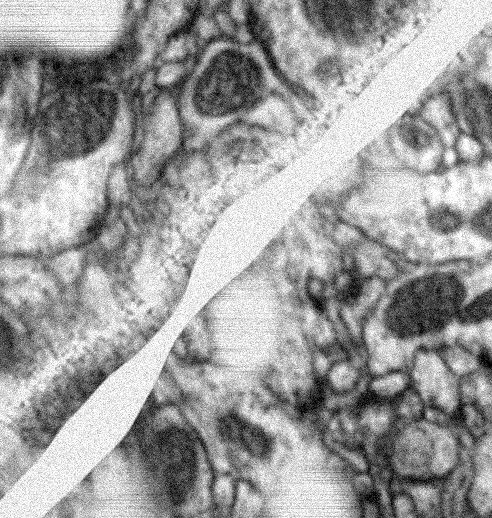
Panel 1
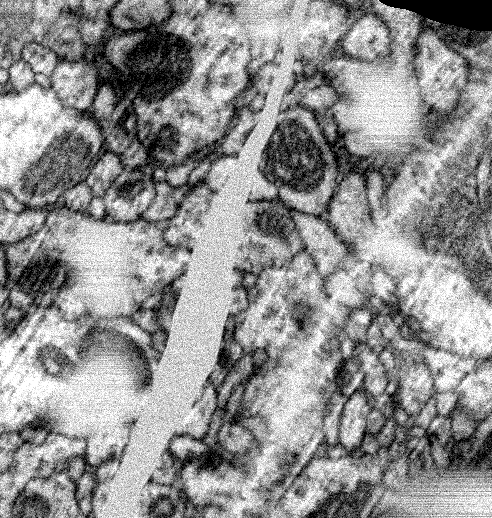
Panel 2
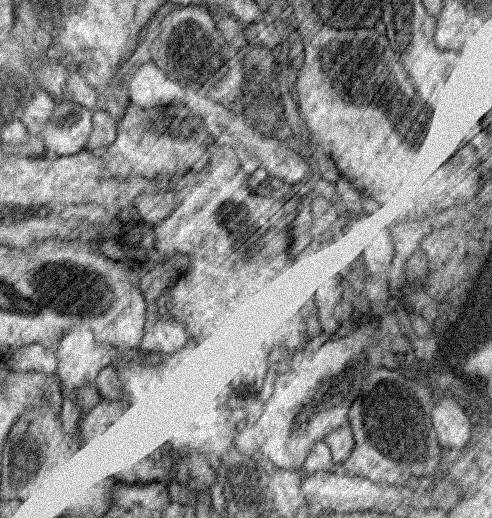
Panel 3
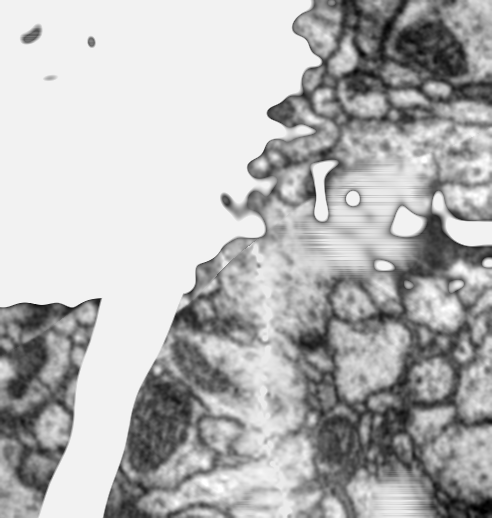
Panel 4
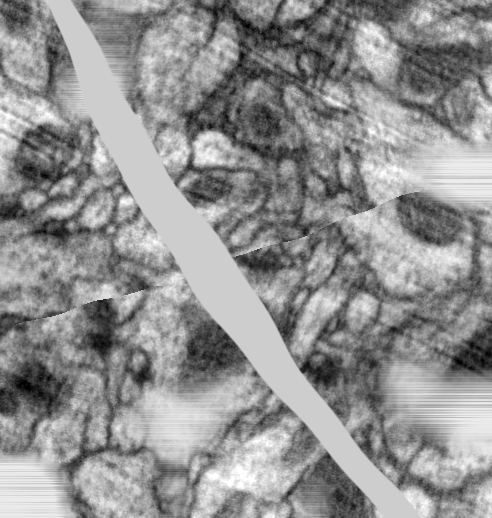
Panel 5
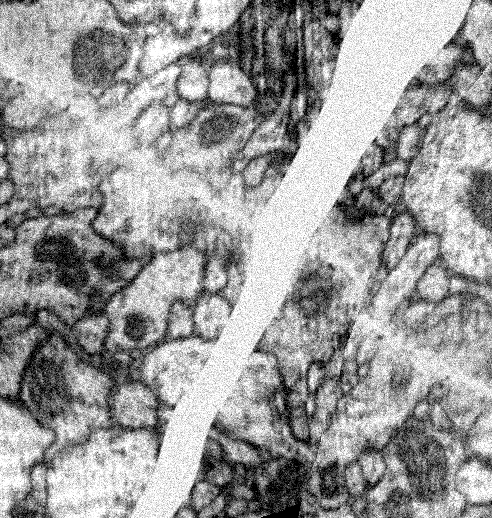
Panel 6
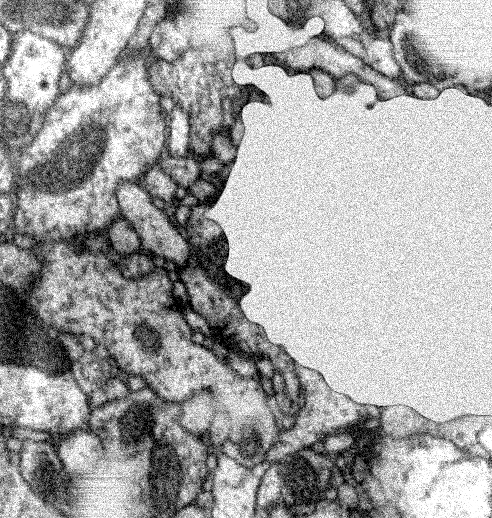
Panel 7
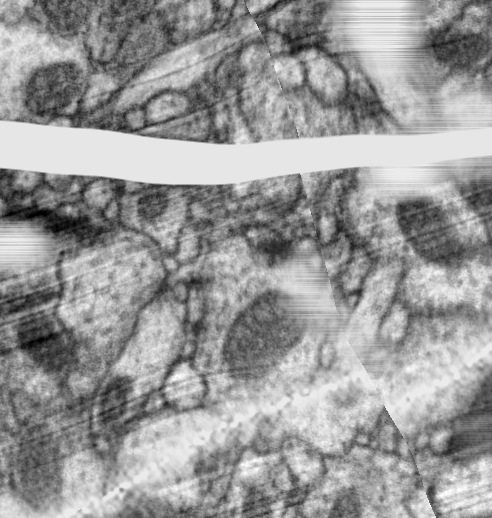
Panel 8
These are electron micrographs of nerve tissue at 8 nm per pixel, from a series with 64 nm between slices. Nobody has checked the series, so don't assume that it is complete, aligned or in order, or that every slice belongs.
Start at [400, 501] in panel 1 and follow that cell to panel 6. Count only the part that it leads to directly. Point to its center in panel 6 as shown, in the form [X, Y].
[203, 492]

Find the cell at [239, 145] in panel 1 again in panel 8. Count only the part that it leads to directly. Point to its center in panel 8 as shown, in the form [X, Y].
[158, 212]

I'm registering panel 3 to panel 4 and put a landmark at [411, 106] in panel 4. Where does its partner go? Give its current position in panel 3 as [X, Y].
[36, 144]

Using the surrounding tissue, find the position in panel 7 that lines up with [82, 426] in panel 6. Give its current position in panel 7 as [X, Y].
[456, 435]

